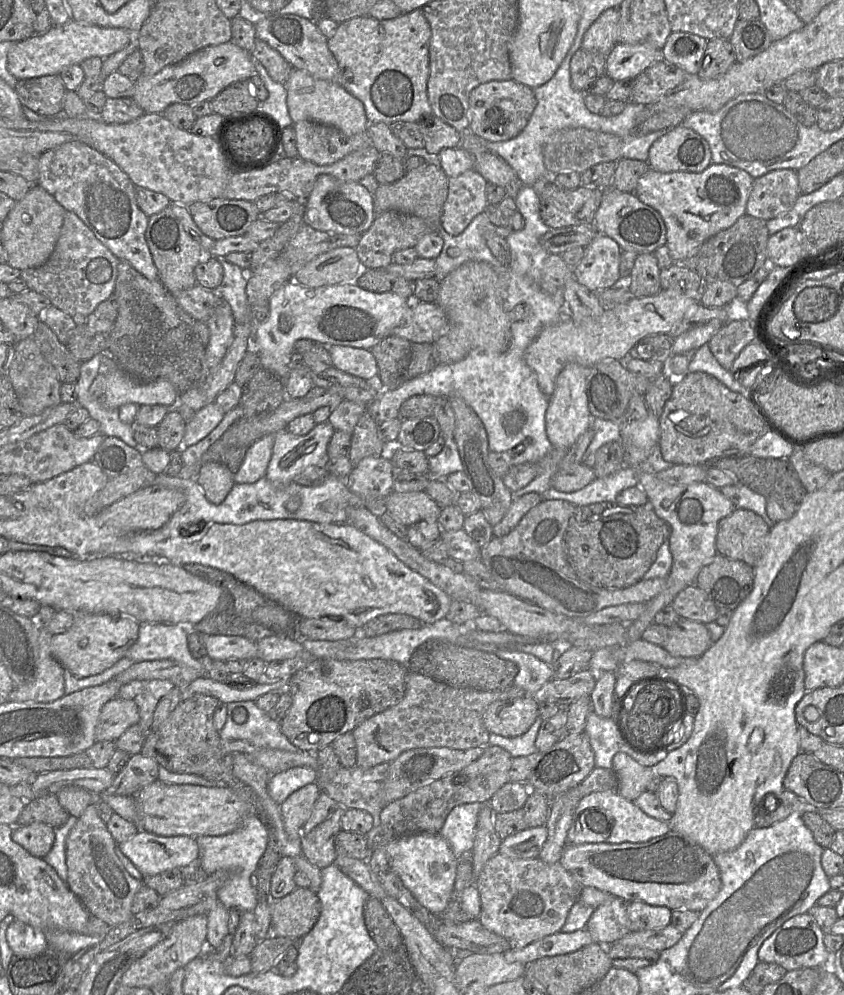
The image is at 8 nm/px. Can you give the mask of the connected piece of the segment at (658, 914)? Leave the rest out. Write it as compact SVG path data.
M640 901L627 902L627 914L631 931L659 929L671 924L672 911L665 906Z

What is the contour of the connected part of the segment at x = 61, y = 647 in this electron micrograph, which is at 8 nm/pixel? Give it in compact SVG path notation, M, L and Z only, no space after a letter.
M75 613L71 628L62 634L52 635L50 648L52 655L63 667L77 677L97 675L125 657L127 650L138 638L140 623L132 618L106 613Z

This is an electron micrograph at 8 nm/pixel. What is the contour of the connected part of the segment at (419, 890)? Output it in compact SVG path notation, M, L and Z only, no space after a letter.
M416 833L384 842L392 870L432 914L441 915L453 900L458 859L440 833Z

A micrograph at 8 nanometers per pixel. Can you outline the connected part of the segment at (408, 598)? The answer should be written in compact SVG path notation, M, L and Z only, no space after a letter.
M255 520L242 525L214 523L200 535L183 533L162 542L159 560L177 566L202 564L247 581L259 591L288 606L303 618L327 617L356 629L373 618L389 613L406 614L423 624L445 618L452 598L428 579L400 561L387 547L350 523L323 524L304 520Z

